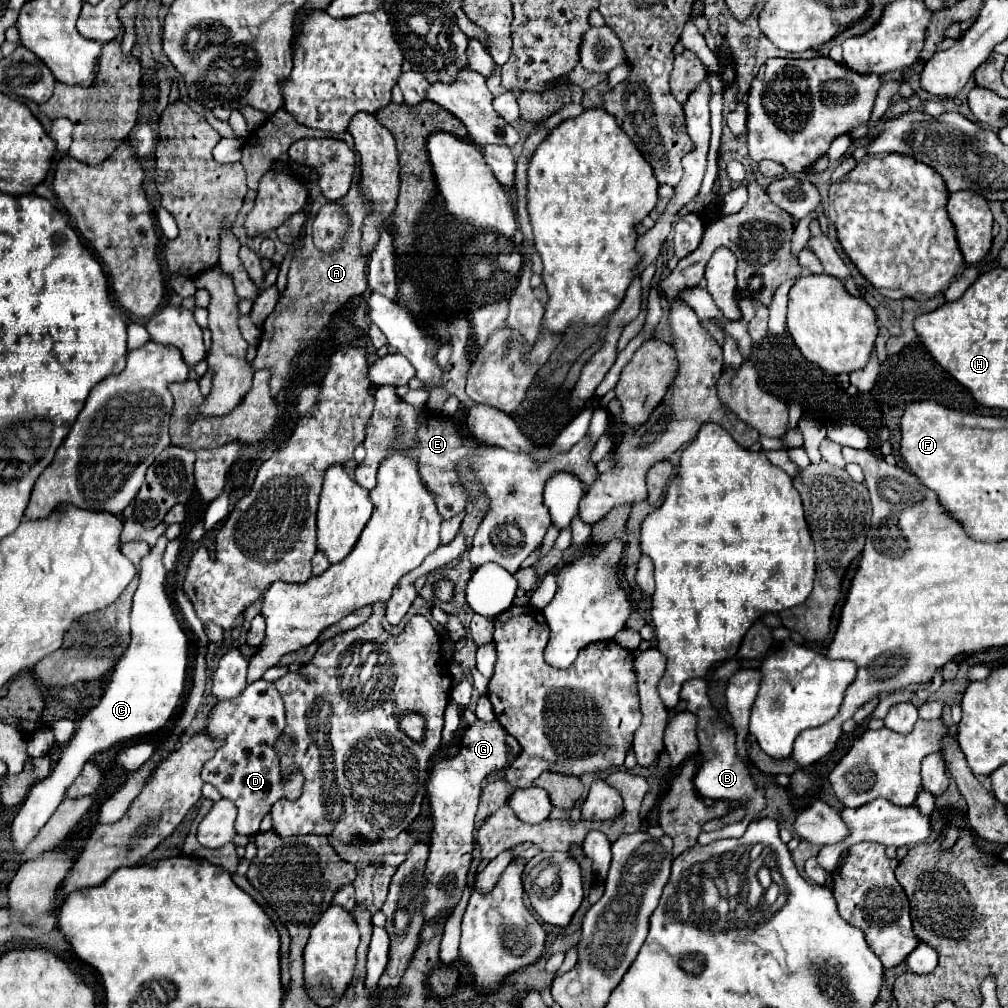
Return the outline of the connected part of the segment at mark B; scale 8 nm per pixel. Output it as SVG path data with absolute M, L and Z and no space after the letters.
M706 678L688 680L682 686L680 698L686 702L686 710L696 714L696 718L698 718L696 734L698 734L700 760L698 760L698 770L696 770L696 776L693 779L696 791L702 797L712 800L726 799L729 802L735 802L736 805L741 805L741 807L746 806L748 809L740 822L726 824L712 832L702 832L698 838L698 844L710 844L710 842L722 840L722 838L740 838L746 832L748 824L764 810L764 806L766 806L764 790L754 784L746 760L742 760L736 752L736 730L726 726L726 722L718 722L720 714L712 708L710 698L708 698L708 680Z

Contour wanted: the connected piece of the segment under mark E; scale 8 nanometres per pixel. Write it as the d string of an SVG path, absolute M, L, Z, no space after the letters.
M380 386L376 388L374 396L376 396L376 408L368 422L366 440L364 440L366 458L356 468L358 486L366 490L372 490L376 486L376 472L392 450L412 452L412 458L416 458L416 464L418 464L418 474L424 486L434 496L440 516L452 518L458 512L462 512L466 508L470 492L462 486L456 474L456 468L466 458L468 446L462 430L458 428L458 422L454 422L454 416L450 418L442 412L432 412L426 406L416 408L412 404L406 404L400 400L394 386Z

